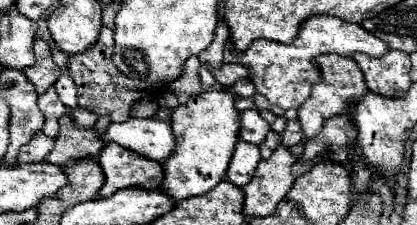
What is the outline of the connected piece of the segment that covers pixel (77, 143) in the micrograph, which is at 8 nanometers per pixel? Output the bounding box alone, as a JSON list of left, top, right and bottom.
[46,115,104,165]

